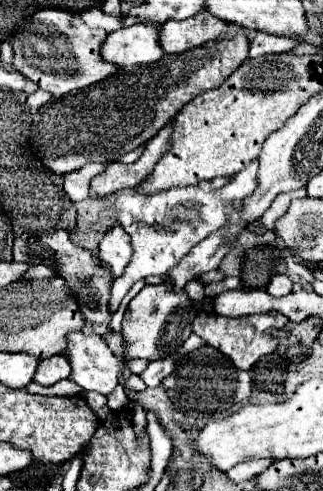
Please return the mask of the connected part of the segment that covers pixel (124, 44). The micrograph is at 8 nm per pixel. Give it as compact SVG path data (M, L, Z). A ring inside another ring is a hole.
M134 24L130 28L108 32L100 54L102 58L106 58L106 62L118 68L156 62L164 56L158 44L158 28L144 24Z

